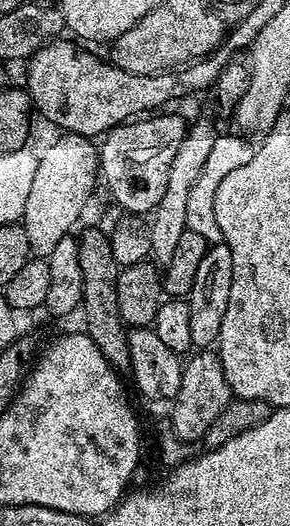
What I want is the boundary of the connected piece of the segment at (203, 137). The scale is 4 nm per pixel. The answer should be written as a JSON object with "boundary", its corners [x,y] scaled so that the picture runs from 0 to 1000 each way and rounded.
{"boundary":[[[693,226],[683,234],[655,232],[638,257],[607,274],[576,337],[576,367],[562,367],[562,382],[548,382],[548,390],[521,403],[521,414],[507,424],[521,451],[521,473],[514,475],[521,496],[548,511],[590,504],[590,489],[603,481],[617,451],[631,451],[631,443],[645,437],[638,426],[645,378],[659,369],[659,356],[672,352],[672,344],[700,323],[700,314],[710,312],[714,298],[724,297],[728,279],[741,274],[752,255],[752,243],[734,243],[728,228]]]}

